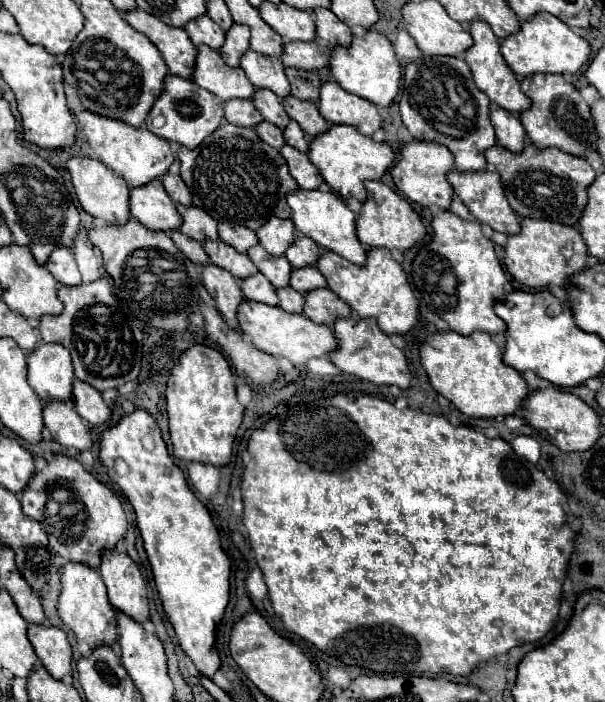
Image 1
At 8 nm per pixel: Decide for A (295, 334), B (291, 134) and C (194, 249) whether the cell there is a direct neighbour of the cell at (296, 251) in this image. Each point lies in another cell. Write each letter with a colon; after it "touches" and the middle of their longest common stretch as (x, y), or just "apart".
A: apart
B: apart
C: apart

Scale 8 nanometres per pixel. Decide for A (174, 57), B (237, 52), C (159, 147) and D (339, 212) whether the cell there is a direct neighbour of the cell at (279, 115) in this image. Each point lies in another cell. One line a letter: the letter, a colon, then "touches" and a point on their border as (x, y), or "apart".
A: apart
B: apart
C: apart
D: apart

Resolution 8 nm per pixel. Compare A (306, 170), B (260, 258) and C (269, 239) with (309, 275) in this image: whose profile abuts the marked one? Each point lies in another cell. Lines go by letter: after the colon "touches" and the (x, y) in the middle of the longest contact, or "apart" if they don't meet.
A: apart
B: touches (290, 276)
C: apart

